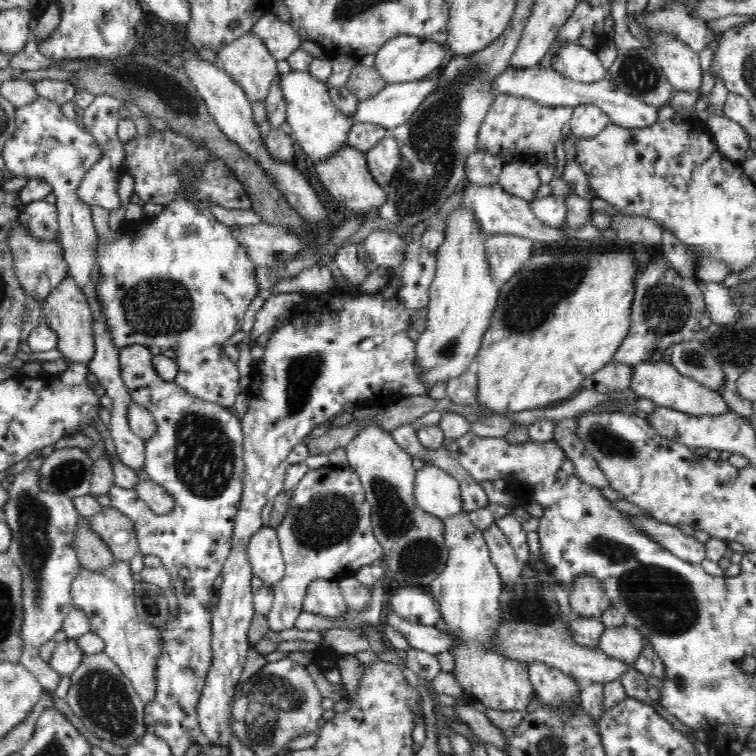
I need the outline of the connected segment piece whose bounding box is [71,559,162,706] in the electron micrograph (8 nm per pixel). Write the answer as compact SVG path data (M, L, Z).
M114 559L112 566L104 572L92 572L81 568L72 582L72 603L88 617L91 632L104 639L103 650L114 661L125 679L132 682L138 697L146 706L156 698L156 667L160 656L161 630L146 624L138 617L134 603L134 583L130 562Z

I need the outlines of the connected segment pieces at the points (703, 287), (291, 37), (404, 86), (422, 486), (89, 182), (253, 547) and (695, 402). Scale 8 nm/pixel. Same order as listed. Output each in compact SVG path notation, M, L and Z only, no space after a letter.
M702 281L698 289L704 295L705 308L711 314L711 321L718 326L734 324L740 320L741 312L723 284Z
M273 13L260 17L249 32L264 41L276 61L286 61L294 50L300 49L303 41L290 23L281 21Z
M437 73L416 81L387 84L387 86L375 96L361 101L358 104L356 113L350 117L352 117L355 124L358 124L358 122L368 122L382 126L391 132L396 127L408 122L410 117L412 117L416 113L416 110L422 105L422 102L424 102L428 96L431 96L440 86L441 80L439 80Z
M425 464L416 471L415 503L426 512L444 520L452 515L468 513L462 506L458 479L438 465Z
M104 94L95 96L94 101L84 109L82 119L86 130L92 134L102 151L101 159L84 175L78 190L76 190L78 199L89 208L98 205L110 212L116 212L122 206L118 183L127 175L124 146L117 134L120 120L122 120L119 114L122 105L123 103L114 96Z
M263 526L255 532L246 553L254 576L262 579L264 585L273 586L284 578L285 562L275 528Z
M640 361L632 367L631 389L638 397L650 398L657 406L694 416L721 415L730 409L718 391L685 377L670 362Z

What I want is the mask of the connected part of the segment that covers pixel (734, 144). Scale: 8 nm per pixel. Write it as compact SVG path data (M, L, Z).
M711 115L707 122L708 132L718 150L733 162L741 163L749 149L748 132L726 115Z

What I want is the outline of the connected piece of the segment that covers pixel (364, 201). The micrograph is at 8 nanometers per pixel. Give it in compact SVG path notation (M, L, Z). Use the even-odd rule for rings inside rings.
M346 146L330 158L314 162L316 174L320 182L326 186L326 190L340 202L344 208L352 210L352 215L368 214L380 209L387 202L387 192L383 186L375 181L372 173L368 170L368 161L364 152Z

